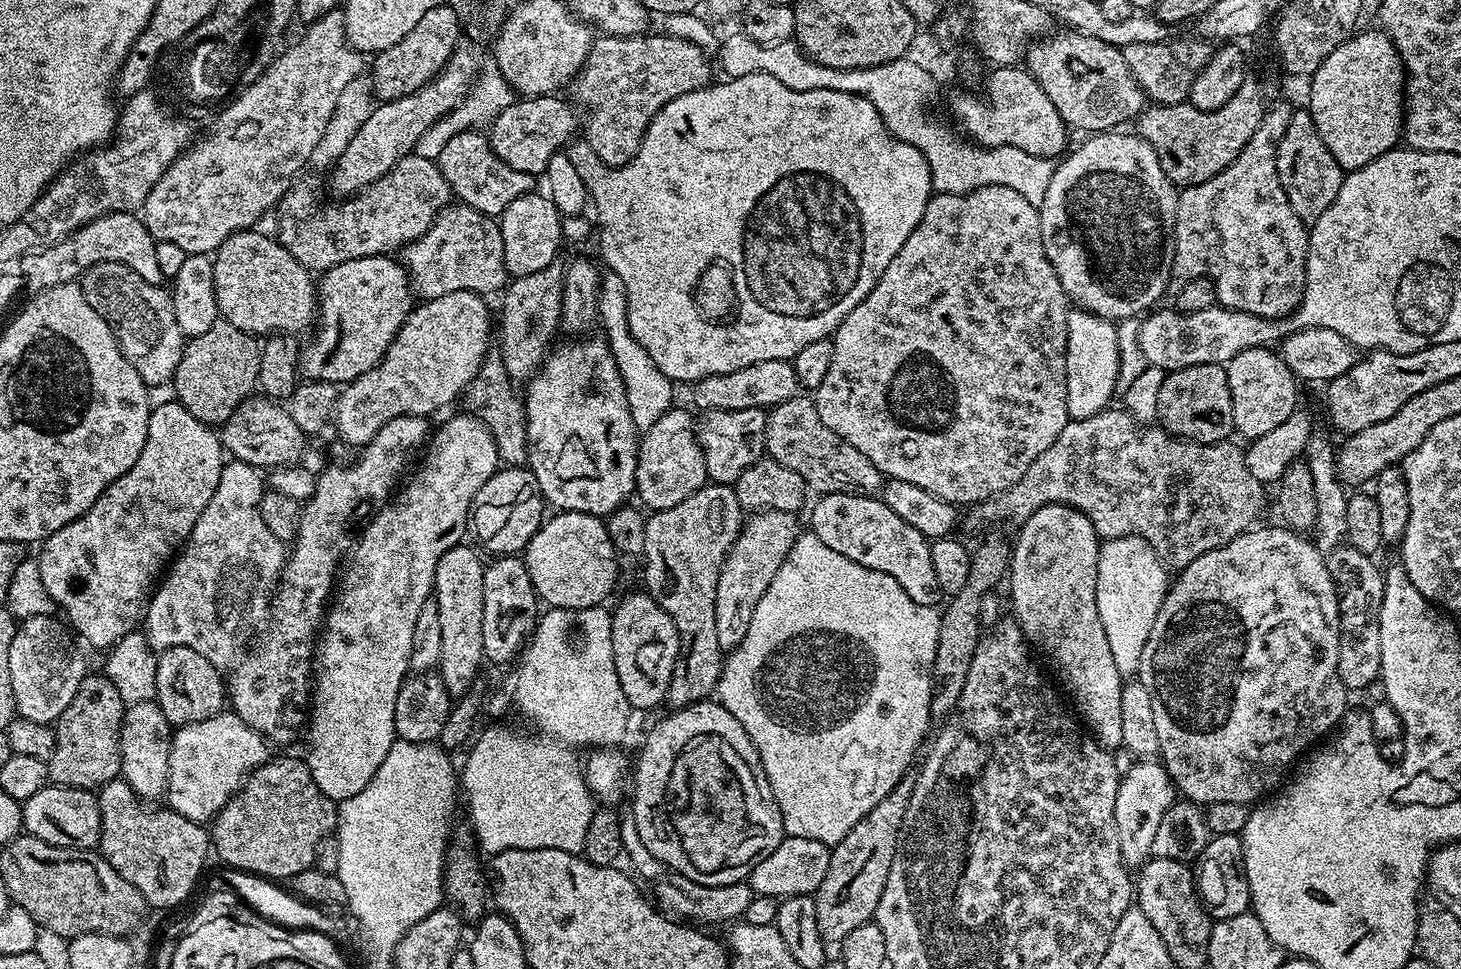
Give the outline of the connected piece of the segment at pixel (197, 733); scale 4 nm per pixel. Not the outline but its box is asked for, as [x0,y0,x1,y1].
[166,710,270,822]

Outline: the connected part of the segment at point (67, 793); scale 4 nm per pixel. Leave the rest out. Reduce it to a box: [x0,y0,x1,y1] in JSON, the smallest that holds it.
[22,783,100,850]

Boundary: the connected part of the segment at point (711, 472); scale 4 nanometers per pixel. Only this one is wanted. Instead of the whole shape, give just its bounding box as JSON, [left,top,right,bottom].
[698,408,768,485]

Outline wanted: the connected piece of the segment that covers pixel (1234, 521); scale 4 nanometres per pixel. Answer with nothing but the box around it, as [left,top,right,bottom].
[967,406,1265,570]

